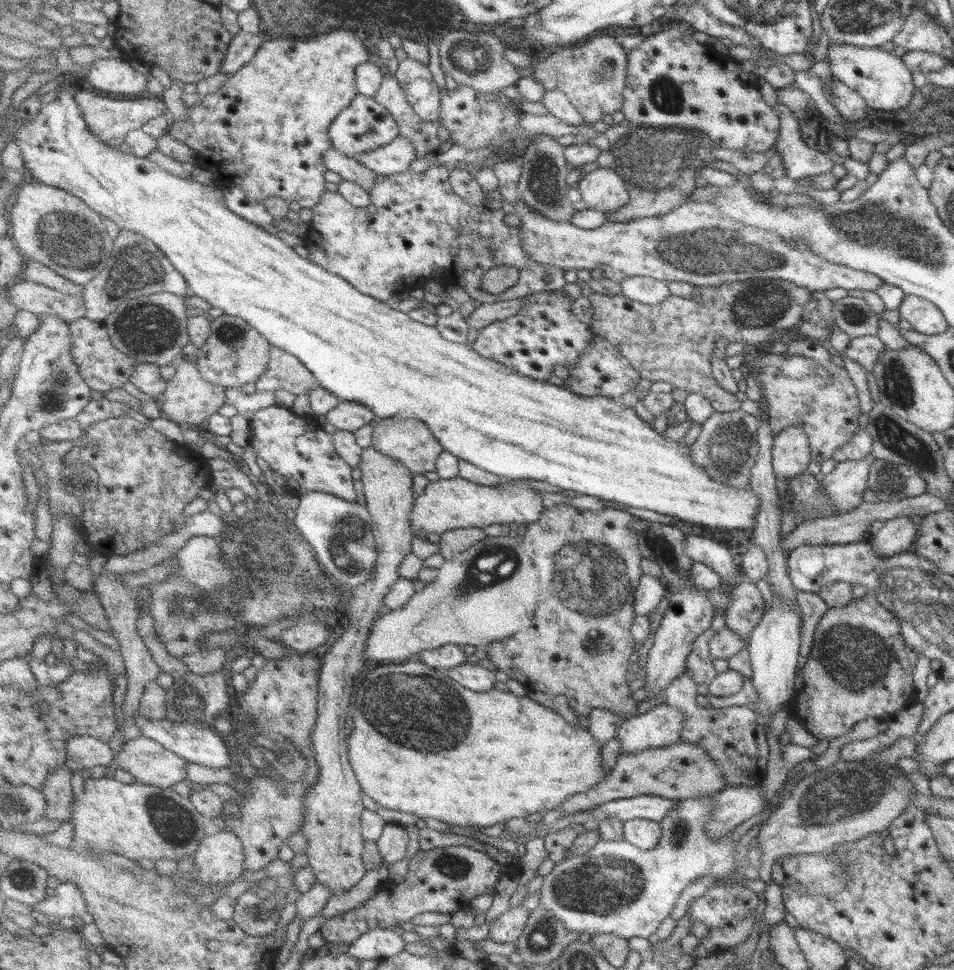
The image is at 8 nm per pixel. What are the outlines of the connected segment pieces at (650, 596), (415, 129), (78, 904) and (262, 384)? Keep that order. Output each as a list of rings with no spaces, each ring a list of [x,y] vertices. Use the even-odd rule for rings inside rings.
[[[644,574],[636,594],[635,610],[637,616],[649,616],[654,613],[669,594],[663,577],[659,579],[657,576]]]
[[[386,74],[380,89],[375,96],[377,102],[388,107],[395,116],[401,129],[401,136],[406,137],[416,145],[418,157],[436,161],[438,150],[442,148],[440,129],[444,128],[439,121],[426,121],[416,113],[404,90],[400,79],[394,74]]]
[[[62,883],[56,890],[56,896],[48,897],[36,908],[45,916],[81,917],[89,912],[86,895],[80,887],[74,883]]]
[[[273,346],[268,372],[256,383],[257,391],[278,392],[282,389],[293,396],[309,395],[320,386],[318,377],[295,354]]]

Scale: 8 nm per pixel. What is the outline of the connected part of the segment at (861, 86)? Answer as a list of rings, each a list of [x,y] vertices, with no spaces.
[[[830,43],[825,58],[833,76],[855,90],[866,102],[870,110],[899,114],[909,107],[916,87],[912,82],[912,71],[901,57],[882,47],[859,47],[853,44]]]

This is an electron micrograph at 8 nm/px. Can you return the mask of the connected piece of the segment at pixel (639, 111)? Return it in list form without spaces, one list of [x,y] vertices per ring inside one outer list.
[[[675,28],[647,36],[638,48],[631,50],[628,72],[623,113],[632,124],[696,130],[708,136],[715,147],[730,148],[738,152],[765,152],[779,139],[780,118],[762,99],[758,91],[758,77],[742,70],[738,64],[722,56],[722,53],[718,54],[714,48],[710,48],[710,44],[696,41],[691,32]]]

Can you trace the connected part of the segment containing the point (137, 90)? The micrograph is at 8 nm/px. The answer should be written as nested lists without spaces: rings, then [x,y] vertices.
[[[96,59],[87,67],[87,80],[96,89],[113,93],[142,94],[148,90],[150,77],[122,59]]]

